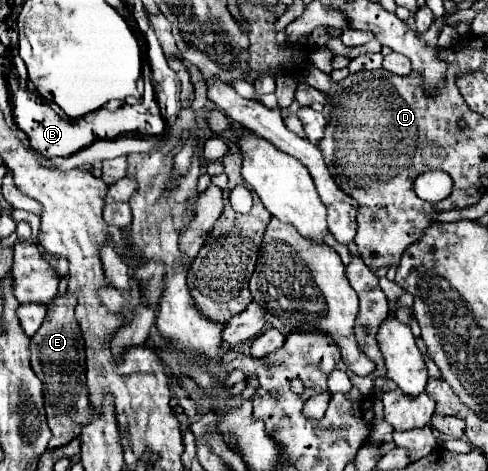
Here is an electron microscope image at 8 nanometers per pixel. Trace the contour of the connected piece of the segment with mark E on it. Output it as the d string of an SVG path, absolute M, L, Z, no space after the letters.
M66 292L64 296L56 296L48 304L48 314L40 326L40 330L30 338L30 354L32 354L32 370L40 376L44 388L44 406L48 416L48 426L52 430L52 438L48 448L66 446L70 440L80 436L84 424L90 422L90 402L86 388L86 352L84 338L74 316L76 296Z

